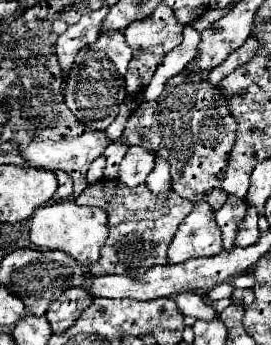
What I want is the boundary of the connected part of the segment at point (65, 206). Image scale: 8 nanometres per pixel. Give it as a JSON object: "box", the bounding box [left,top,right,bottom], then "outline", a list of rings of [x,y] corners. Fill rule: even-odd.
{"box":[30,201,108,265],"outline":[[[60,201],[40,207],[30,225],[30,241],[38,249],[58,249],[70,253],[78,263],[92,265],[100,259],[100,247],[108,239],[108,217],[98,207],[80,207],[74,201]]]}

